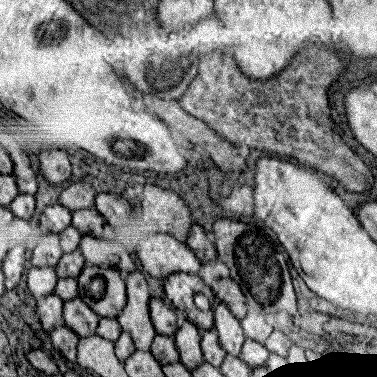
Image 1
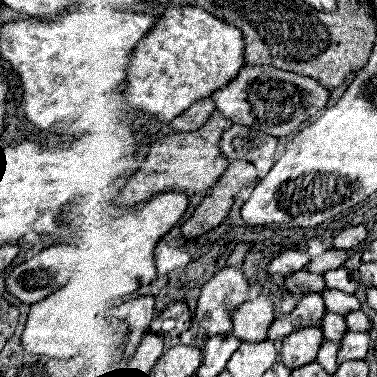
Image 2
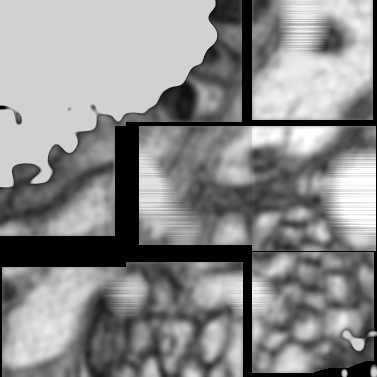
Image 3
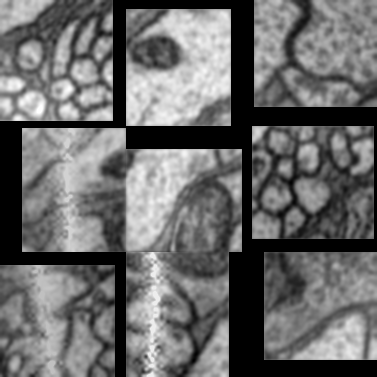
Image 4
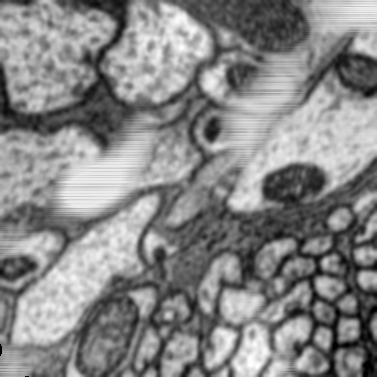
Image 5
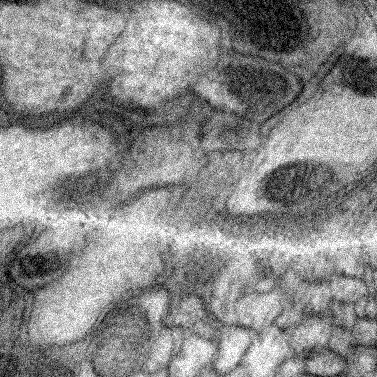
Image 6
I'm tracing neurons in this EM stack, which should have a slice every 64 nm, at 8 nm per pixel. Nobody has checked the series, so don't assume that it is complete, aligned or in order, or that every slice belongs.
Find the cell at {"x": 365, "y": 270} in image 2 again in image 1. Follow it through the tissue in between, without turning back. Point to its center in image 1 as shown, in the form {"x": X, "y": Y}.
{"x": 23, "y": 208}

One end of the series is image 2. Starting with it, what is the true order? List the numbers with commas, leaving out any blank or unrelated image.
2, 6, 5, 3, 4, 1

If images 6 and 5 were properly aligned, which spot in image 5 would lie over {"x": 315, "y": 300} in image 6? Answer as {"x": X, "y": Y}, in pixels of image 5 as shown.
{"x": 306, "y": 300}

